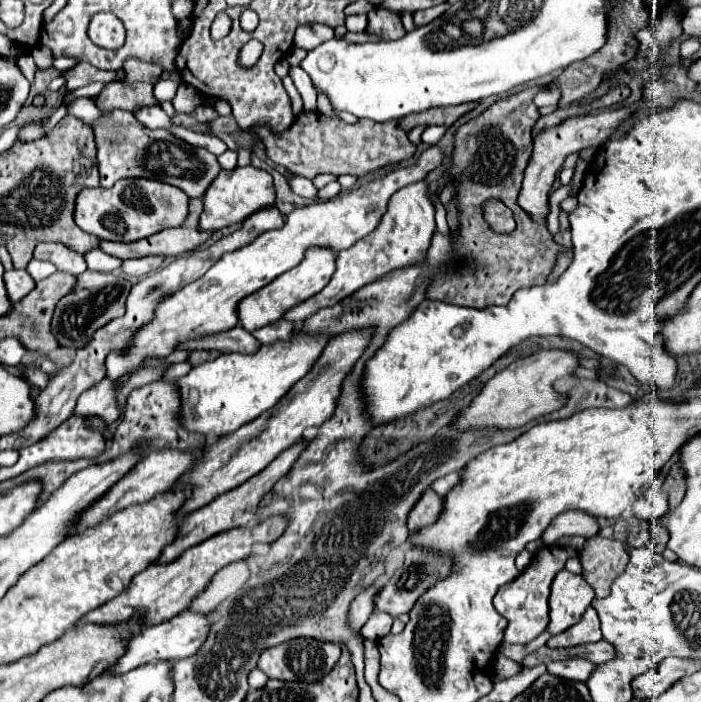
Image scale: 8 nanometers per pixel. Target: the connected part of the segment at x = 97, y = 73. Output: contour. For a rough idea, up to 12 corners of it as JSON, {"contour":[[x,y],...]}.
{"contour":[[78,63],[64,71],[70,91],[92,81],[114,81],[114,71]]}

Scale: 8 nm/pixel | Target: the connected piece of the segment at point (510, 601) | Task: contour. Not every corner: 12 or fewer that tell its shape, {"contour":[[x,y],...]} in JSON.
{"contour":[[540,549],[494,597],[504,639],[530,643],[548,627],[550,583],[574,549]]}

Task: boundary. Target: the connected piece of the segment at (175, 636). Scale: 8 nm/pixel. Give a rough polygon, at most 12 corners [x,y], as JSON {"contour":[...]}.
{"contour":[[188,613],[142,629],[104,673],[194,655],[210,619]]}

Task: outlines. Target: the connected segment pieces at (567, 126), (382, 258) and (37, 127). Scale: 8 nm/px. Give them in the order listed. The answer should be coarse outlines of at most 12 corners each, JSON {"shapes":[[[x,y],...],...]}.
{"shapes":[[[644,101],[574,117],[534,139],[518,205],[544,223],[570,153],[598,149]],[[426,183],[402,187],[370,235],[338,253],[302,323],[398,267],[424,263],[436,231]],[[40,121],[26,123],[18,139],[40,139],[42,125]]]}

